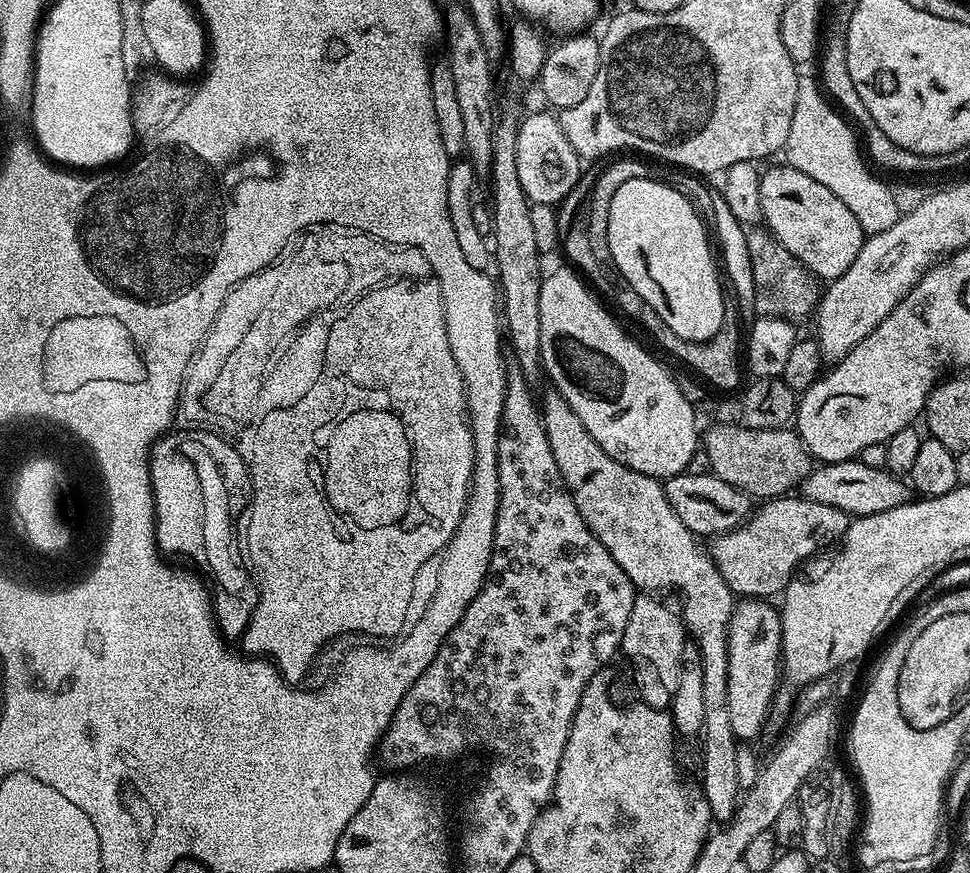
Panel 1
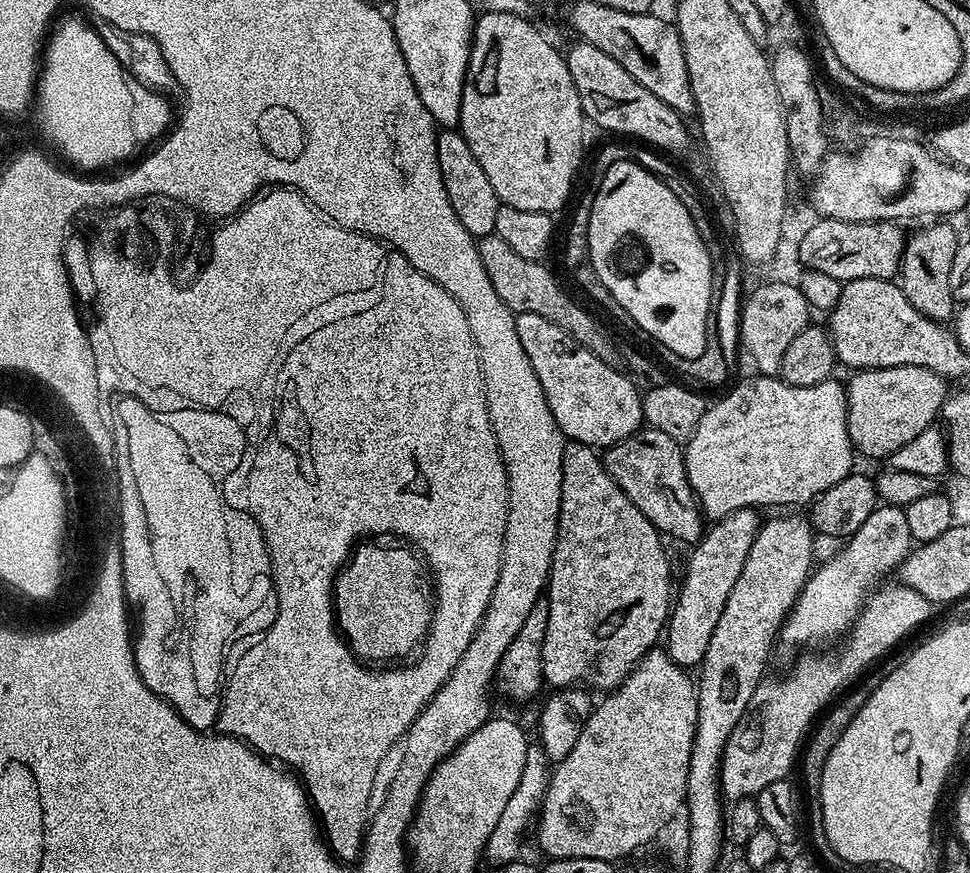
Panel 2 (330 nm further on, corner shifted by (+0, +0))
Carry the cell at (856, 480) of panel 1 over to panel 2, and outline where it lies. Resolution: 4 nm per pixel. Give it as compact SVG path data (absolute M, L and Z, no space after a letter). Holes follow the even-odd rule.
M755 508L734 510L715 521L689 551L692 553L684 568L684 581L681 584L679 581L666 625L668 657L681 668L692 670L704 663L714 626L718 626L718 618L722 618L722 610L726 610L726 598L730 598L730 590L734 590L734 582L738 582L738 574L742 574L746 554L750 554L750 546L760 532L760 516Z

